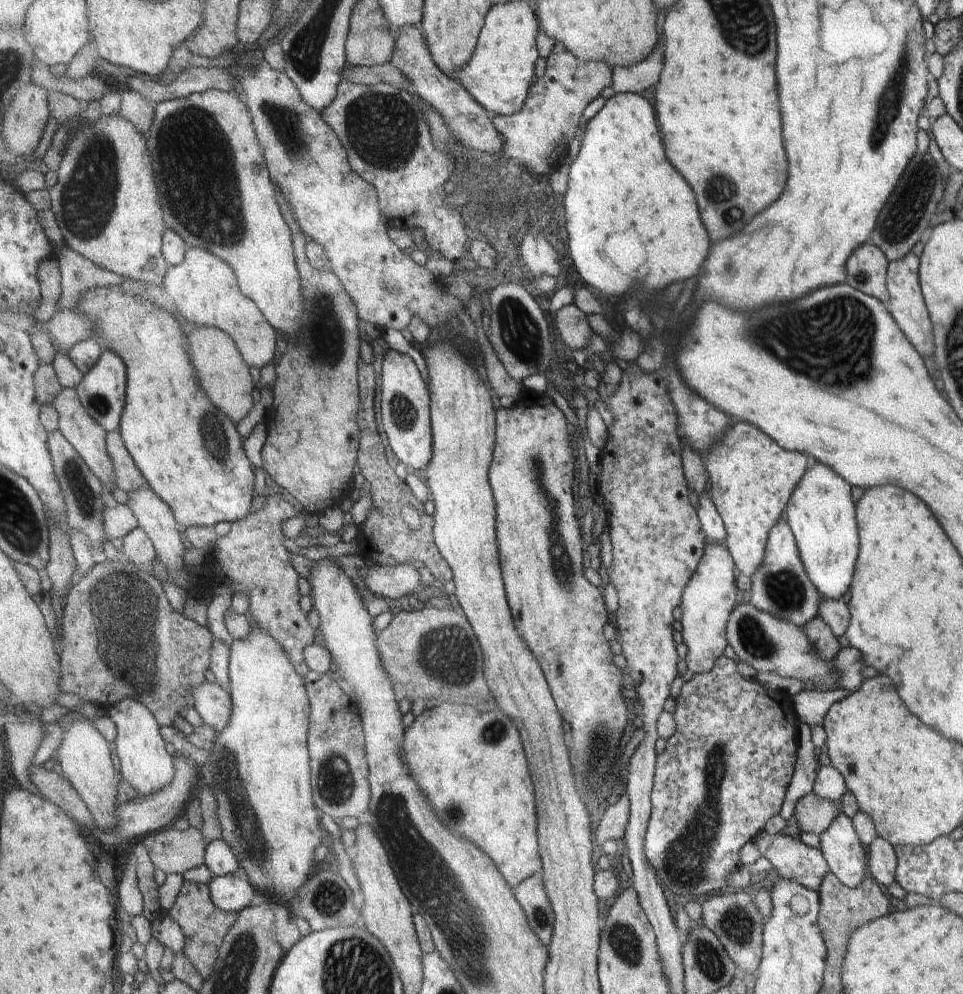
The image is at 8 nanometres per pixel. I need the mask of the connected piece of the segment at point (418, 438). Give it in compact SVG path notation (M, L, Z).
M390 349L382 356L381 413L382 424L394 454L408 470L425 470L434 458L432 398L415 361L402 352Z

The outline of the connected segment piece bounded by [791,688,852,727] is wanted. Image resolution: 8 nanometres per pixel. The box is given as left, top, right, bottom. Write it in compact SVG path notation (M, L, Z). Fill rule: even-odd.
M847 688L831 689L830 691L799 691L791 695L791 704L794 704L795 714L801 723L807 726L820 725L831 703L852 694Z

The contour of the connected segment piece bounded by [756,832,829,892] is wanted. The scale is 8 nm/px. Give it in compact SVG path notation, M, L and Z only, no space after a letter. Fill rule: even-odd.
M766 832L757 839L757 850L766 858L779 879L793 881L812 891L818 891L828 866L817 850L801 844L799 839Z

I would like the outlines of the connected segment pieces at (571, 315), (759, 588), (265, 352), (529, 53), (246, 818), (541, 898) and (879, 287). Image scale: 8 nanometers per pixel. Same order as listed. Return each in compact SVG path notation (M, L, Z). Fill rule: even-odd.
M577 305L564 306L554 316L560 338L568 351L585 350L591 344L593 330L589 326L587 314Z
M779 520L770 528L769 540L761 567L752 578L750 601L758 611L768 612L772 617L793 623L800 629L818 614L818 589L811 584L798 555L797 542L787 521Z
M188 245L185 262L170 266L166 278L169 296L189 322L197 326L221 328L223 332L227 332L235 340L235 344L239 344L243 356L247 356L250 368L255 366L260 369L267 364L276 363L275 356L279 352L277 342L280 343L281 336L267 322L259 306L239 290L235 270L225 260L221 260L211 250Z
M527 1L494 5L486 16L486 26L478 38L474 58L459 71L458 80L488 111L514 115L525 106L531 82L536 80L535 64L539 60L537 32L541 28L538 14Z
M259 626L253 627L252 631L244 639L234 639L231 646L230 656L230 679L232 688L229 690L234 700L234 714L231 722L221 732L216 733L217 739L215 745L211 747L209 756L209 766L207 770L199 769L201 780L199 789L211 787L215 796L218 798L218 815L222 824L223 839L231 846L232 851L238 858L240 872L244 878L251 881L251 884L257 888L258 893L265 894L267 899L275 902L281 902L284 905L285 899L297 892L299 888L304 888L308 878L315 872L319 865L313 863L315 860L315 848L319 848L326 843L326 834L320 823L321 812L314 801L314 787L312 778L312 766L310 763L310 746L308 744L310 732L310 698L308 697L306 687L306 677L304 677L296 667L294 660L291 660L290 654L283 648L283 645L267 630ZM213 766L213 776L210 776L209 770ZM203 774L206 774L207 784L202 783Z
M542 874L529 877L518 887L513 888L512 892L523 904L527 918L531 920L531 928L535 928L539 940L549 948L554 936L556 914L542 877Z
M867 242L855 247L847 257L844 283L863 294L872 296L888 304L888 294L885 286L888 260L884 252Z

